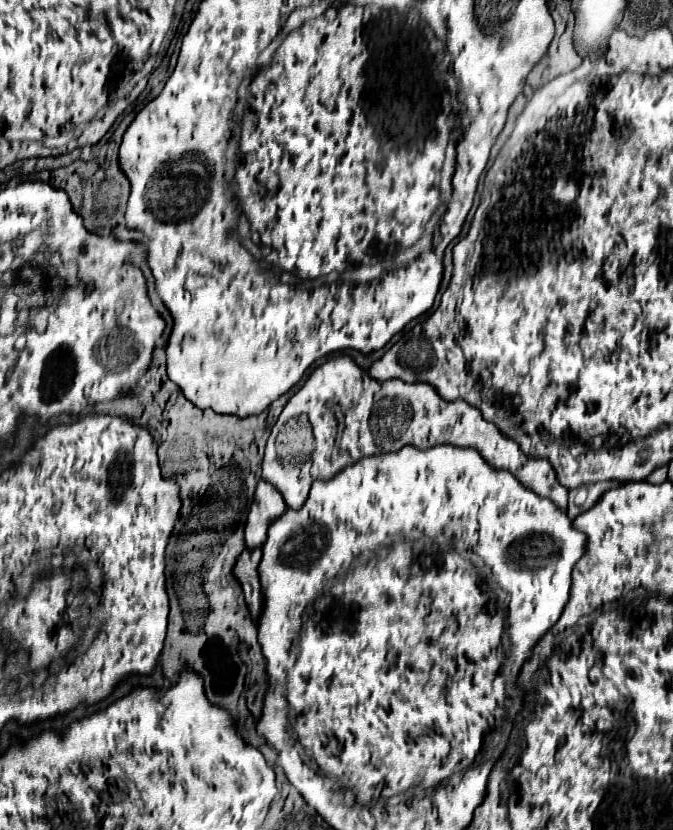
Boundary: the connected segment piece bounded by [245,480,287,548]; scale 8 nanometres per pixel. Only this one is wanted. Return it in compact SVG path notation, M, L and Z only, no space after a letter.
M259 480L253 502L249 506L249 516L245 524L245 544L247 548L259 548L267 538L269 524L287 510L283 496L269 482Z

